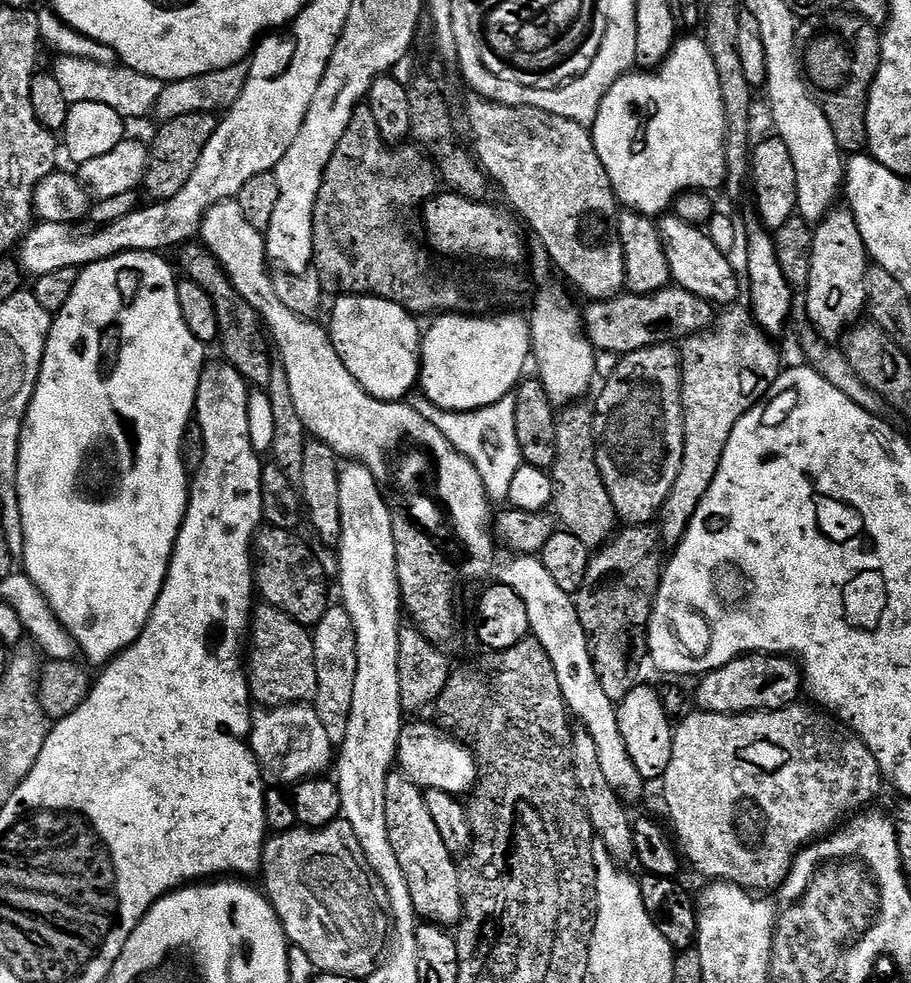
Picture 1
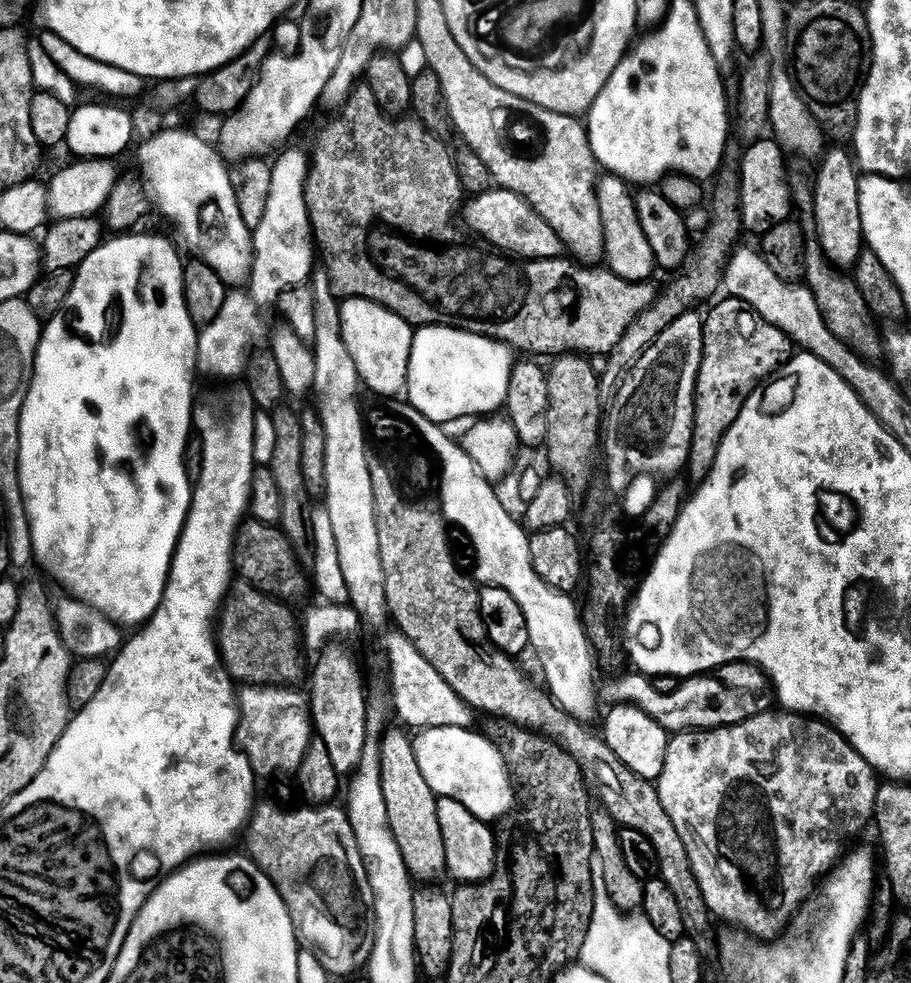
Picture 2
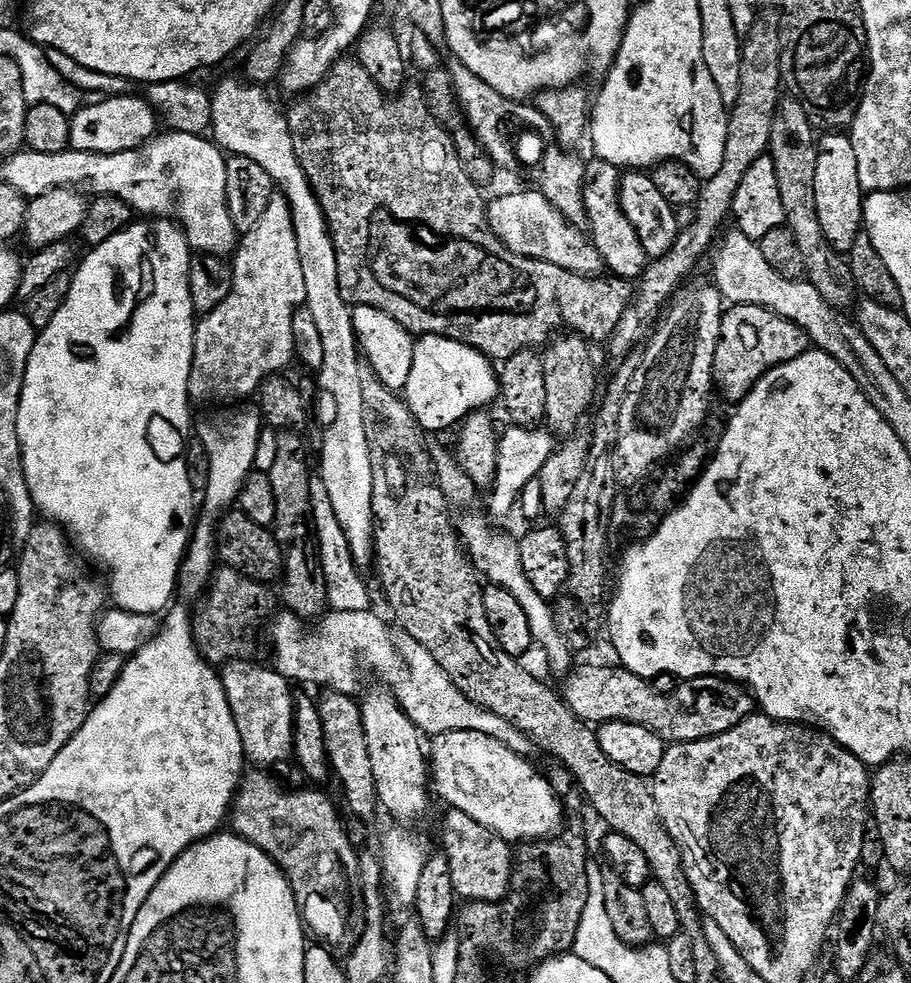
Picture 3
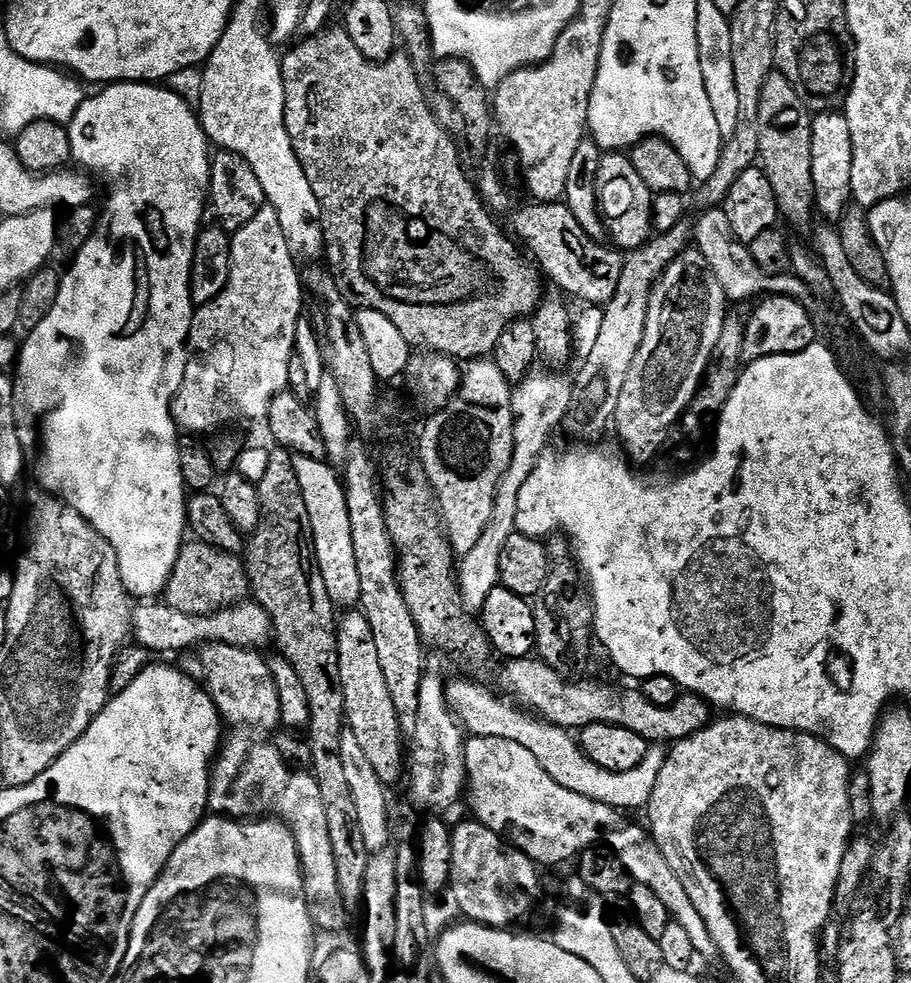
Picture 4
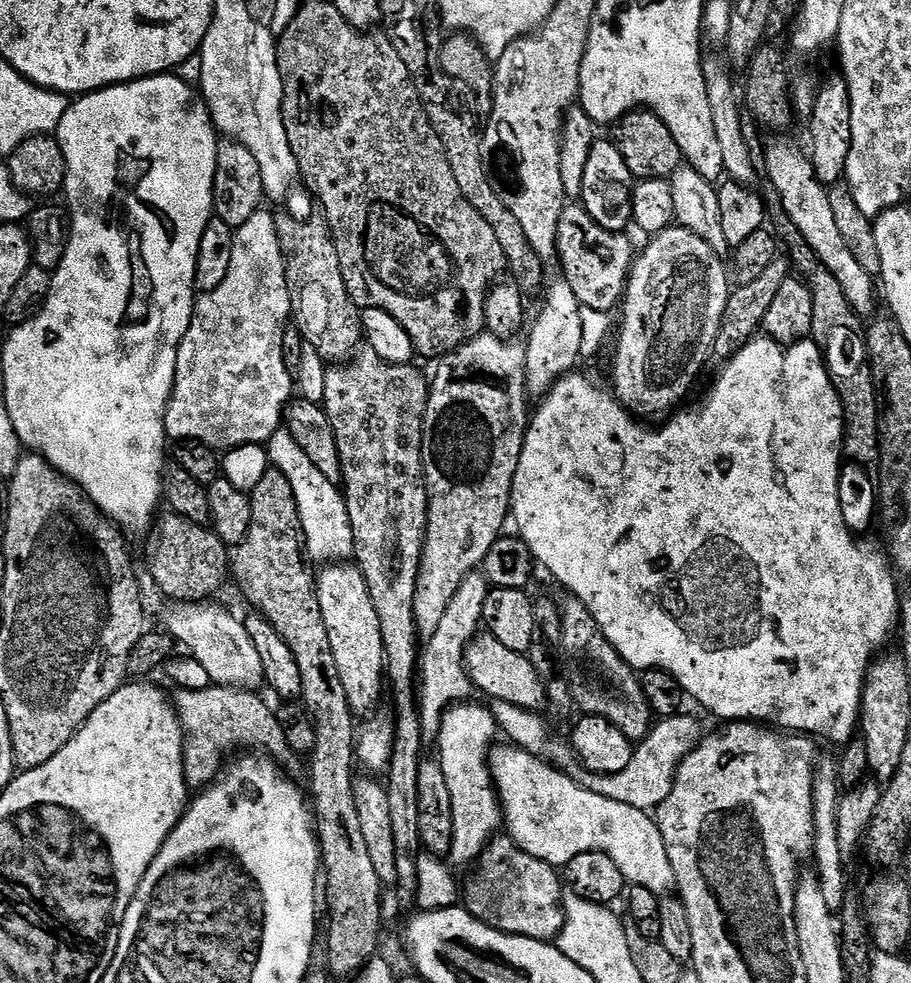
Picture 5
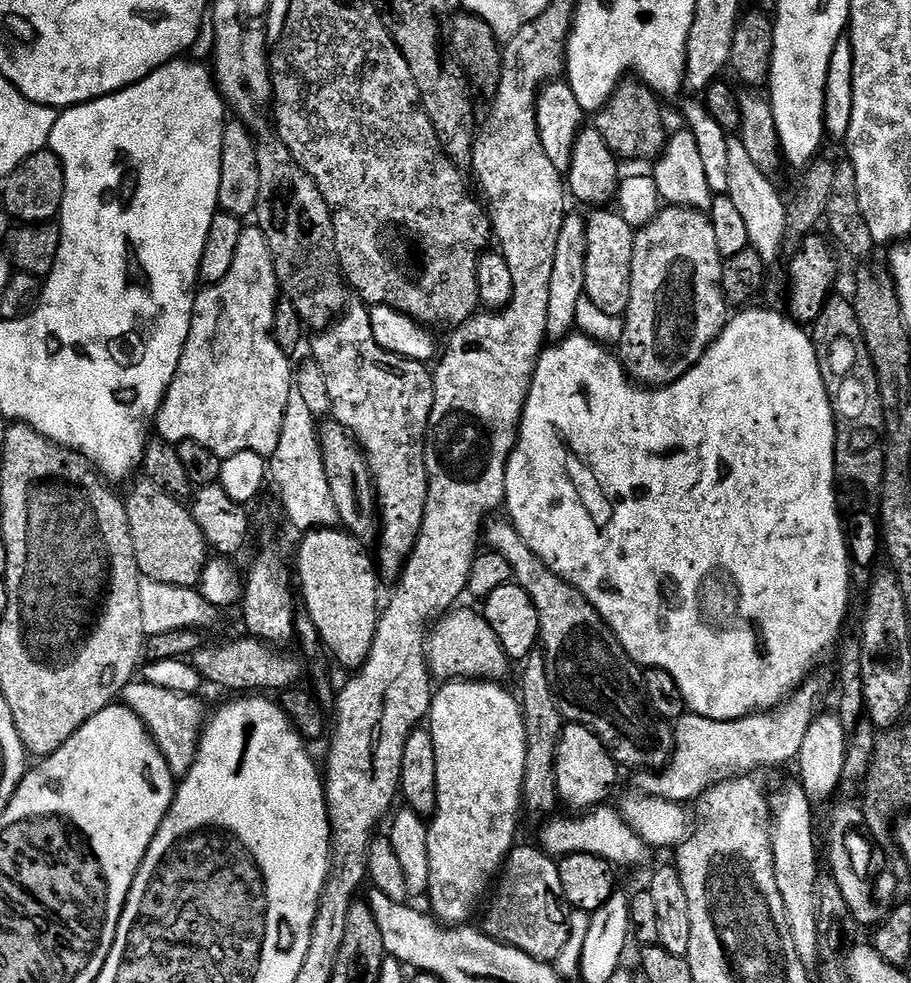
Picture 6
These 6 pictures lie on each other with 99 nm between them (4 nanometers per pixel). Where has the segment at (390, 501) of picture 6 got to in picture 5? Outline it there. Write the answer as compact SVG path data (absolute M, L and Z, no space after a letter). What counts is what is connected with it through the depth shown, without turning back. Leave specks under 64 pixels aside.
M367 346L361 347L356 355L343 366L332 366L327 369L325 374L325 398L322 403L324 412L328 416L330 426L334 430L334 438L338 442L338 454L342 462L342 472L344 474L342 493L344 495L345 504L348 507L350 526L353 527L352 555L354 557L354 564L360 568L362 577L366 580L366 586L369 587L370 599L374 602L375 613L378 614L378 624L381 626L382 642L384 643L386 680L389 685L392 683L392 692L396 698L396 712L394 711L396 737L392 743L392 757L386 769L386 777L388 776L386 789L390 802L391 829L394 832L394 851L397 854L398 890L400 890L401 898L408 901L413 899L416 890L418 853L422 848L418 832L418 770L422 759L422 753L420 753L420 751L426 747L422 726L420 725L420 705L415 690L418 682L418 644L416 648L418 633L416 631L416 615L414 614L414 594L416 593L418 574L420 573L420 559L424 557L424 536L428 533L428 483L424 480L422 438L424 437L424 415L426 414L426 406L428 405L430 380L427 375L424 377L414 365L415 363L412 362L407 364L391 364L382 358L378 358L378 354L374 354L372 348Z

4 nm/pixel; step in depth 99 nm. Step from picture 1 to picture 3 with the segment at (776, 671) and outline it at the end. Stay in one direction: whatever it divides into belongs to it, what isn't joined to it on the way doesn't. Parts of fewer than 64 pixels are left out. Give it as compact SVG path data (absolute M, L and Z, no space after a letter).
M584 664L581 668L579 666L573 667L563 677L563 698L568 704L568 709L578 719L585 720L587 724L593 726L609 724L615 720L618 722L634 722L660 736L665 742L685 744L695 740L705 740L718 734L726 734L726 730L738 726L745 718L753 715L754 697L752 693L748 691L745 685L738 684L734 680L725 680L723 676L693 676L680 682L672 694L663 696L654 692L649 681L636 676L623 666L615 667L599 668L596 664Z

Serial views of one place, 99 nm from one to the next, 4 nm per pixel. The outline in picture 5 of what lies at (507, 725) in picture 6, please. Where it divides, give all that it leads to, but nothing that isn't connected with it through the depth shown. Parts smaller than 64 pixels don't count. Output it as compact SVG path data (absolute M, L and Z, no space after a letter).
M461 702L447 713L439 737L438 761L450 792L450 810L453 811L453 842L450 860L453 865L471 865L484 852L489 840L502 828L500 798L492 783L488 757L497 743L498 729L491 711L480 704Z

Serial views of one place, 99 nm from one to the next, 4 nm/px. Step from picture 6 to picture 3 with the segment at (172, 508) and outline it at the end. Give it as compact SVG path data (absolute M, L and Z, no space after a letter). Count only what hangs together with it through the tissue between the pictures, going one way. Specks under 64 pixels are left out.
M220 566L213 571L210 591L199 601L201 604L197 606L196 612L194 608L196 648L209 664L220 666L233 659L236 653L232 652L243 646L248 628L259 622L260 608L271 606L272 596L268 592L271 591L265 585L243 576L233 568Z

